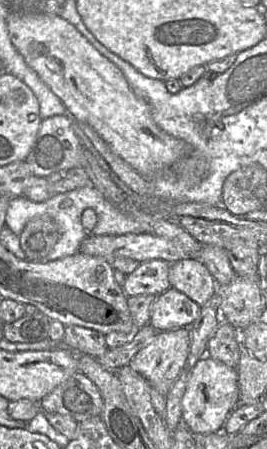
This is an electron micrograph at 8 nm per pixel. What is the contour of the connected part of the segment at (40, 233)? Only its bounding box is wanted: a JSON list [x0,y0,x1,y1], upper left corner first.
[20,215,59,262]

